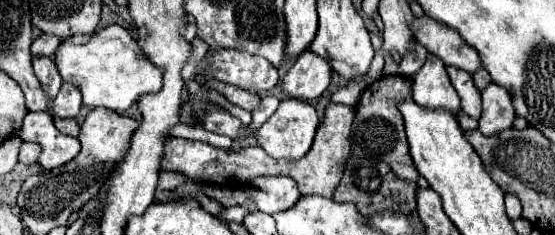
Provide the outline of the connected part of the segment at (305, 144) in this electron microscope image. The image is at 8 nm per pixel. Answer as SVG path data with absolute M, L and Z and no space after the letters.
M294 98L282 100L278 110L256 132L258 146L264 148L272 158L294 158L294 160L302 158L312 146L316 126L318 126L318 114L308 102L294 100Z

